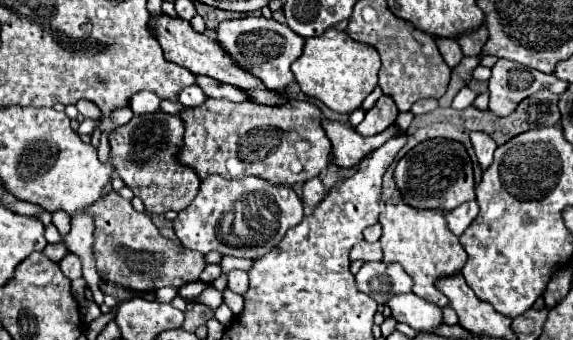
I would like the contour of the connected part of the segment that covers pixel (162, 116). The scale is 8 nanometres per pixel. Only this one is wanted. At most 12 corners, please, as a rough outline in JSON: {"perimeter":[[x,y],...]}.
{"perimeter":[[157,111],[109,135],[111,163],[147,213],[183,211],[197,171],[185,125]]}

